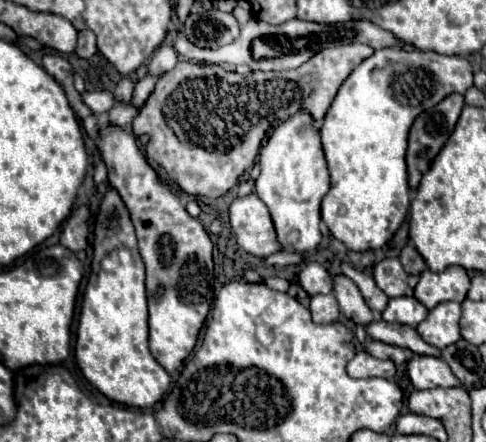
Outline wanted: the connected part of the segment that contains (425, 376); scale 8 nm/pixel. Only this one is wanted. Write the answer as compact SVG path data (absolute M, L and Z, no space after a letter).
M414 355L408 361L408 377L416 389L460 385L458 377L454 377L452 369L444 363L444 359L428 357L428 355Z

